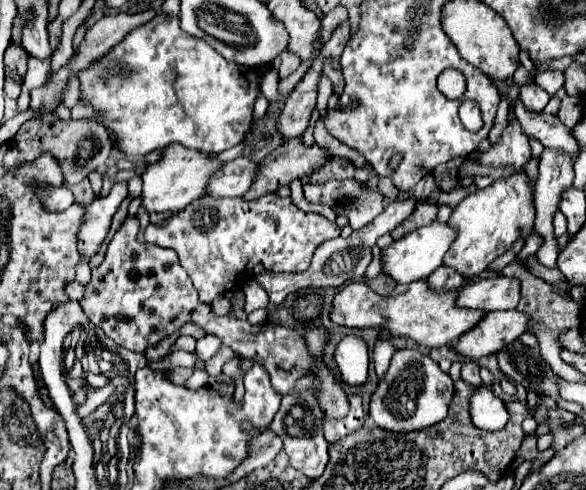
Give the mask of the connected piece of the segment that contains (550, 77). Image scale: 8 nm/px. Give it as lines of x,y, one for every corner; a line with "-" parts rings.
547,70
547,72
541,72
535,82
549,92
549,96
553,96
561,86
563,86
563,72
559,70

